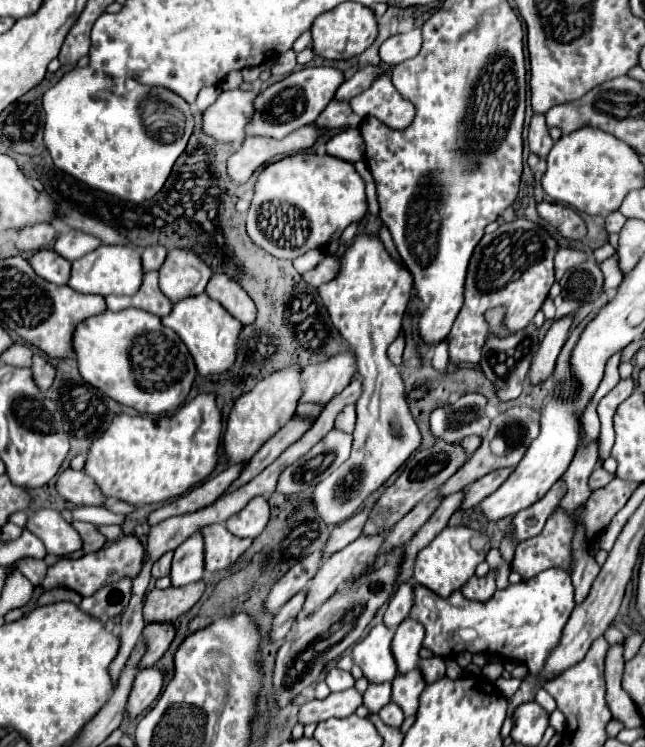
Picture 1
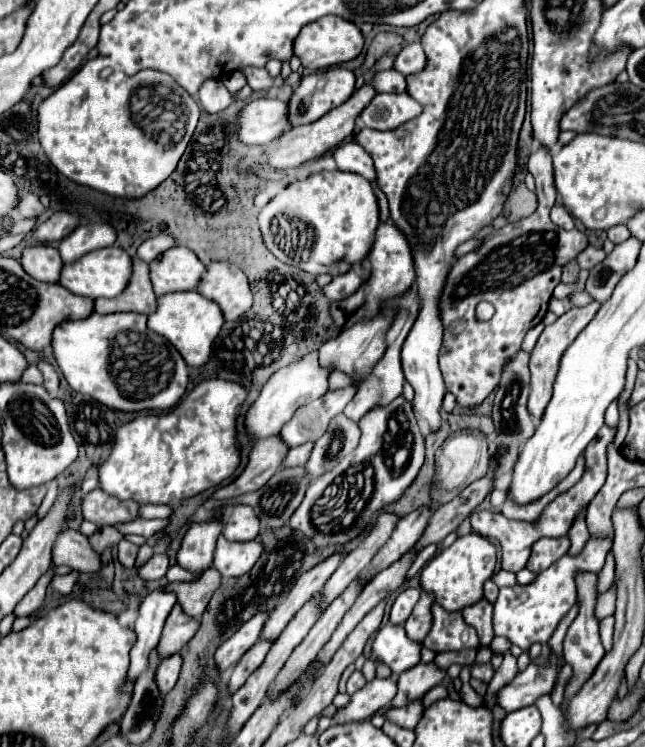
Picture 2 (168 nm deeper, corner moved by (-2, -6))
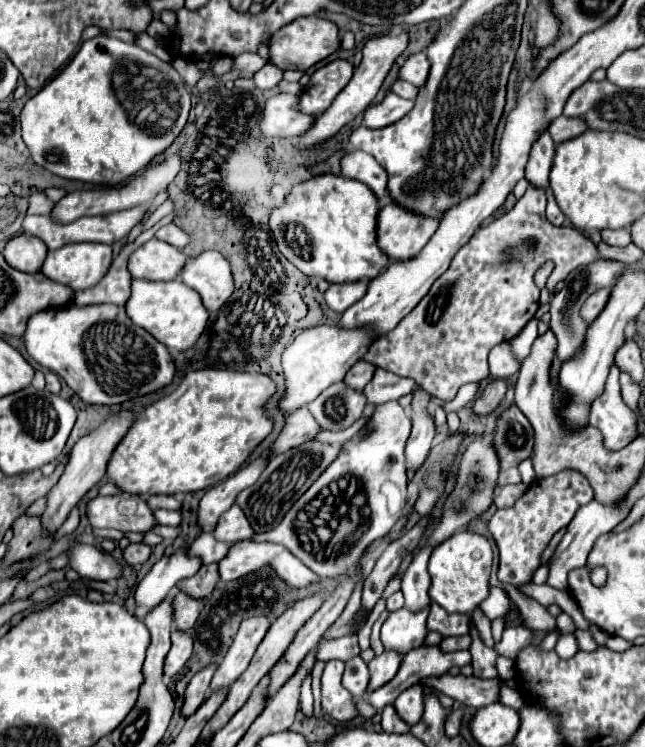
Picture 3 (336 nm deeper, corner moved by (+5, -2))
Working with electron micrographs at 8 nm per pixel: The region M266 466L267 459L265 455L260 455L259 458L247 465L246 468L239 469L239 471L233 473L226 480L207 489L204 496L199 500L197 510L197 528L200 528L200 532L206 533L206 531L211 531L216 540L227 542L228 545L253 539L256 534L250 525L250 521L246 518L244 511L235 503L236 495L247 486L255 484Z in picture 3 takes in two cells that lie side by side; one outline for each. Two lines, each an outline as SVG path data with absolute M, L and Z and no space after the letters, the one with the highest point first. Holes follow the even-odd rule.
M260 455L246 468L239 469L226 480L207 489L204 496L199 500L197 510L197 528L200 528L200 532L213 532L217 528L220 515L235 503L236 495L247 486L255 484L266 466L267 459L265 455Z
M236 503L220 515L217 528L212 533L216 540L227 542L228 545L253 539L256 535L244 511Z

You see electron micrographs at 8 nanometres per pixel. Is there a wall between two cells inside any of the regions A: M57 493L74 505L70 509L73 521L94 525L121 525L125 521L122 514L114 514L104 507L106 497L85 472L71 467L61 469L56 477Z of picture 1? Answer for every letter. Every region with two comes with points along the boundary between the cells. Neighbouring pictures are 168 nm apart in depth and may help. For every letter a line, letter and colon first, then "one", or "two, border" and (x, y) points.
A: two, border (103, 505), (88, 505), (74, 506)

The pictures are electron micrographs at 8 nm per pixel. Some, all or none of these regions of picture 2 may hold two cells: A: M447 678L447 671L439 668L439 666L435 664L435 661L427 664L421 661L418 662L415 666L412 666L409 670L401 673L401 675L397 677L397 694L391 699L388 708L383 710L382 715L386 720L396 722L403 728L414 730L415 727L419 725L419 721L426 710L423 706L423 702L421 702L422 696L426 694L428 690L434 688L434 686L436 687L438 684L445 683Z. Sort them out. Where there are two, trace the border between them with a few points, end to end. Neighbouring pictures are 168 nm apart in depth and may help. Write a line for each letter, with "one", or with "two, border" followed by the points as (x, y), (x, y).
A: two, border (420, 699), (417, 698), (402, 706), (389, 706)

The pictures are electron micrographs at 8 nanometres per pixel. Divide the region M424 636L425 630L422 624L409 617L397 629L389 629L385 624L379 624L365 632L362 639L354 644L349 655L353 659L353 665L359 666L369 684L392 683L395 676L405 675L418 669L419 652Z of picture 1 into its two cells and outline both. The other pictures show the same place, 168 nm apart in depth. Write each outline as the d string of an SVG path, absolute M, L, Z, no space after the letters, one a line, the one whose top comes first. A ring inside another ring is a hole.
M407 617L403 623L394 629L390 651L398 675L405 675L418 669L419 652L425 636L425 630L420 622Z
M379 624L365 632L349 652L353 665L359 666L369 684L392 683L393 678L398 676L397 666L390 651L393 635L394 629Z

